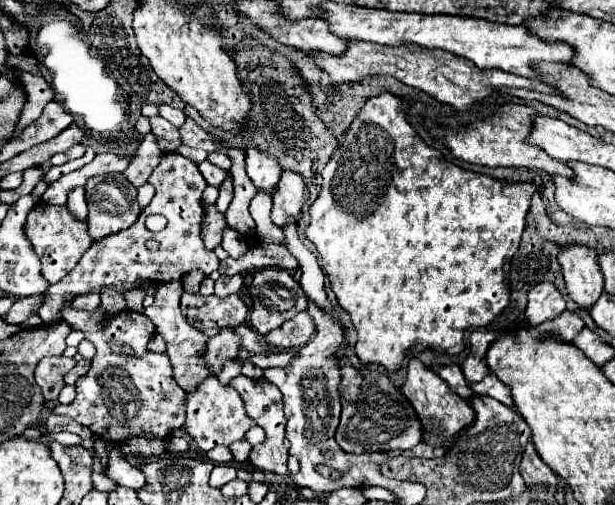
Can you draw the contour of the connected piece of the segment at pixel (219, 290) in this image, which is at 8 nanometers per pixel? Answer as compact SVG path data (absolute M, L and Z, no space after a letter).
M220 275L220 279L216 279L216 285L214 285L214 293L218 297L228 297L232 293L238 293L242 287L242 277L240 275L234 275L234 277L226 277L226 275Z

